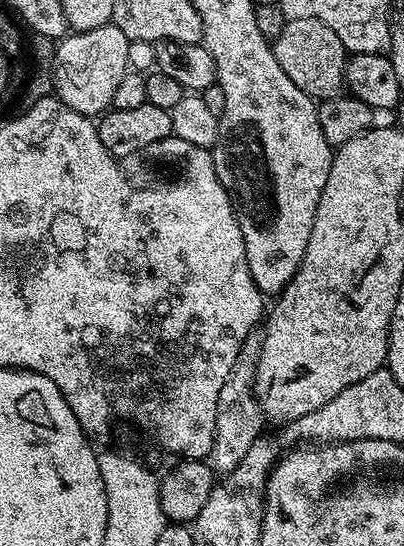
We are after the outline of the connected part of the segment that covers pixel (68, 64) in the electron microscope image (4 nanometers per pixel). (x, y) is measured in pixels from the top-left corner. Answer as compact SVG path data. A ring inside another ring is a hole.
M112 22L98 29L65 36L58 42L51 59L56 96L73 112L90 117L100 116L112 106L116 86L129 70L129 47L130 39Z

